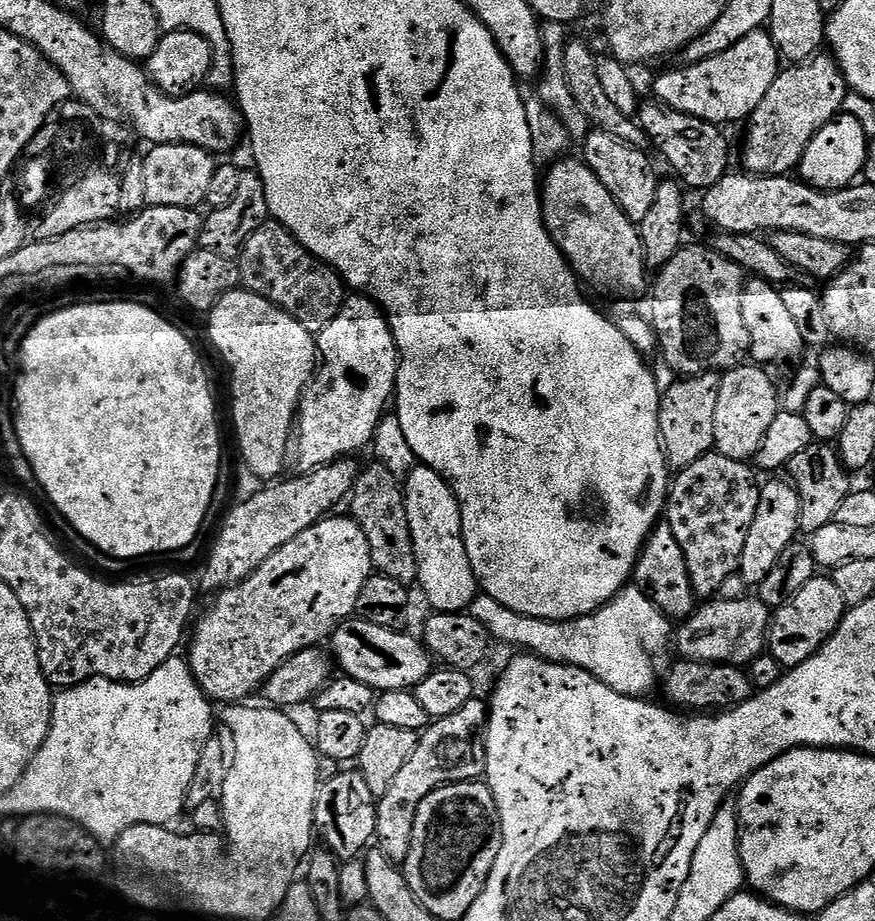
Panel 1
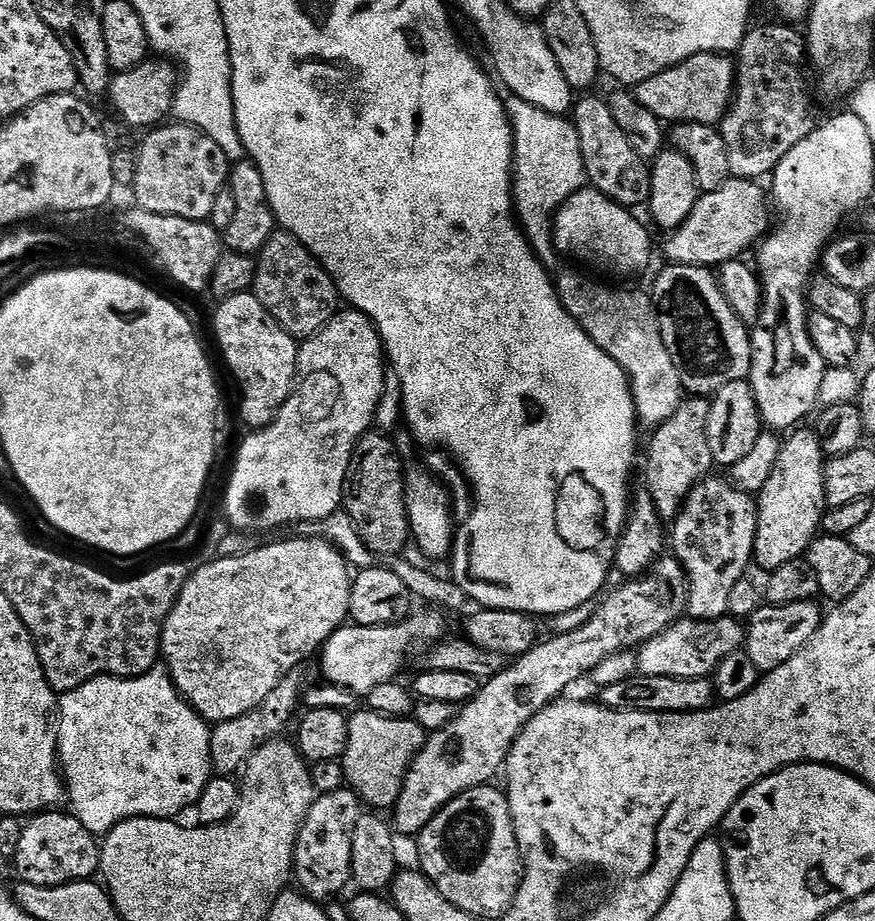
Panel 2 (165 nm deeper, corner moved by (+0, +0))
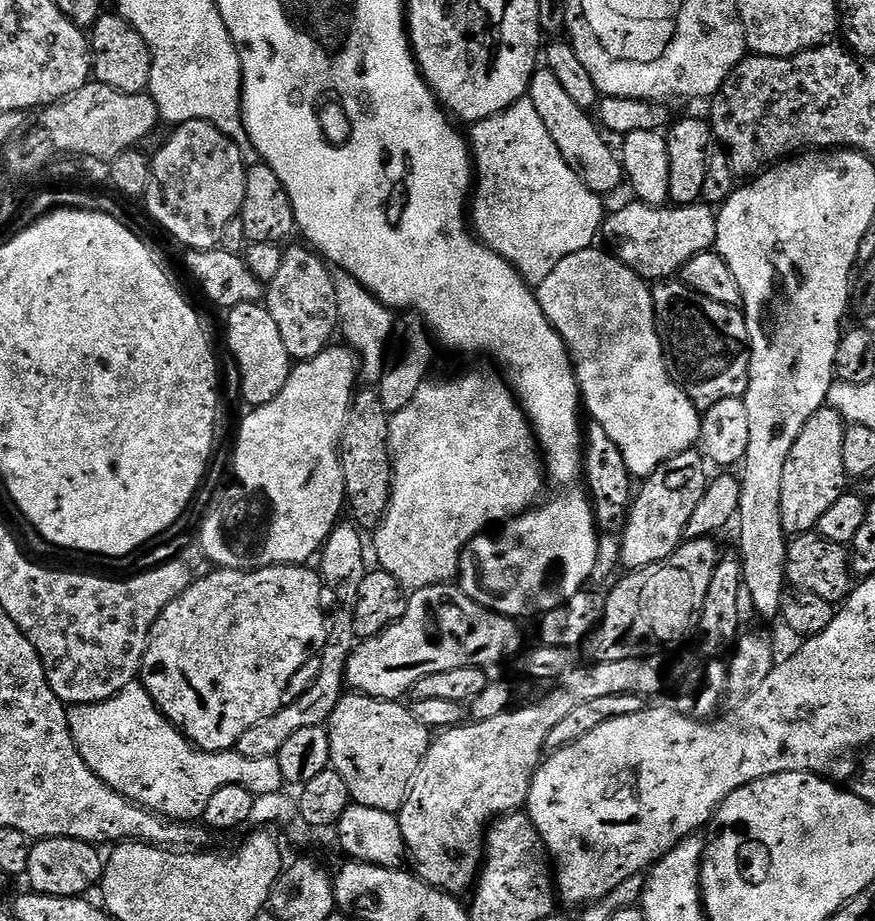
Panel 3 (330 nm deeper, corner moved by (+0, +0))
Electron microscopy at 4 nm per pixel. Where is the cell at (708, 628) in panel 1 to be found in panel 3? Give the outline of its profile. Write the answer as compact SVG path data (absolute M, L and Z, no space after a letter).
M657 654L654 656L643 656L642 658L626 658L622 662L602 662L601 664L595 662L587 662L588 664L581 663L579 666L573 668L571 672L567 672L561 680L555 681L549 687L552 689L541 700L536 700L533 704L526 705L525 708L516 706L509 711L498 714L498 718L465 722L457 727L441 731L433 739L431 746L428 748L426 758L422 758L422 766L418 766L418 774L412 779L412 786L408 790L406 802L400 807L398 813L400 825L402 826L402 838L408 847L408 856L410 860L416 863L416 868L414 867L415 875L419 876L421 880L425 880L430 886L440 888L442 891L449 892L450 895L457 898L463 897L463 892L465 894L471 893L479 877L482 861L486 856L486 829L491 825L493 820L507 816L510 812L519 812L527 805L528 791L532 785L532 779L534 778L536 769L540 767L542 757L545 755L546 745L550 738L550 730L554 730L555 724L566 714L571 714L578 706L582 706L586 702L594 701L603 696L609 694L634 694L635 696L651 698L651 696L658 695L659 692L666 691L668 683L672 680L672 664L666 657L667 655Z

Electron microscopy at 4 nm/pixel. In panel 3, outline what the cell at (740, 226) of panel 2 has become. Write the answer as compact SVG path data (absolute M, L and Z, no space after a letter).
M631 202L624 204L617 212L609 211L602 225L602 240L613 256L620 260L630 270L634 270L643 280L649 282L664 282L675 277L694 254L709 251L716 242L716 218L713 209L701 202L683 206L653 206Z

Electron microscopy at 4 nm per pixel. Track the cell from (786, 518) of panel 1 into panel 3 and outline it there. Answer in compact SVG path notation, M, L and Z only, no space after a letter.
M827 406L819 408L806 422L798 442L786 458L786 470L782 470L782 530L789 538L806 536L816 532L818 522L838 498L846 495L850 478L846 466L842 466L842 438L846 421Z

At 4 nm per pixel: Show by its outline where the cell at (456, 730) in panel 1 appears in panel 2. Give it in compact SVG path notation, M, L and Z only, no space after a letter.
M661 558L643 576L629 579L617 592L610 592L599 601L593 616L585 625L578 626L569 633L555 634L551 637L552 640L538 642L526 654L515 657L503 672L481 683L475 698L463 705L449 724L425 739L422 750L416 755L406 774L402 794L398 794L394 809L394 828L401 837L419 837L420 831L428 825L430 818L434 818L434 814L438 814L442 806L449 804L466 789L491 785L495 781L492 779L499 772L501 775L502 769L507 765L510 750L518 734L530 722L530 718L534 718L534 714L541 712L553 700L561 699L571 684L578 683L583 676L585 679L606 658L619 652L639 649L647 640L660 636L669 626L681 619L688 603L688 576L679 560Z

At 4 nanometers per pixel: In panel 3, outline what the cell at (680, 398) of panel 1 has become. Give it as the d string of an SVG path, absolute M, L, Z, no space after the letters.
M699 451L679 452L662 462L639 485L628 510L628 521L624 531L619 533L620 560L628 572L637 572L639 568L654 566L670 558L685 541L686 524L693 517L702 494L706 494L710 472L704 469L706 460Z

